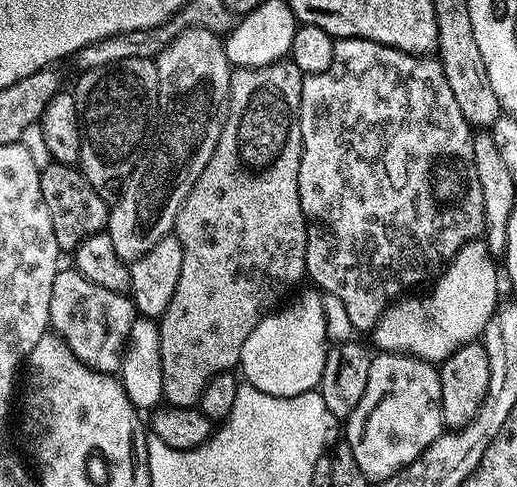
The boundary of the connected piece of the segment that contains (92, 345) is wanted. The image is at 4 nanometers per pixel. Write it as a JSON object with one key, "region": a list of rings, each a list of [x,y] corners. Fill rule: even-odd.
{"region":[[[76,268],[68,269],[58,269],[55,284],[51,284],[50,327],[61,335],[81,362],[101,374],[116,375],[135,317],[133,299],[128,293],[111,292],[103,284],[95,284],[95,280],[89,280]]]}

